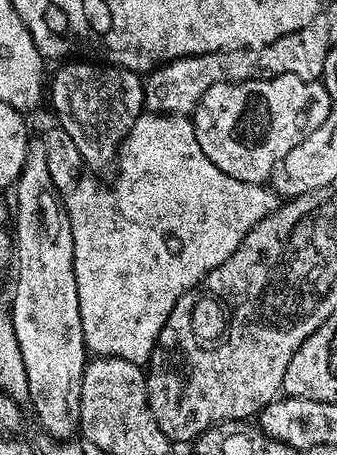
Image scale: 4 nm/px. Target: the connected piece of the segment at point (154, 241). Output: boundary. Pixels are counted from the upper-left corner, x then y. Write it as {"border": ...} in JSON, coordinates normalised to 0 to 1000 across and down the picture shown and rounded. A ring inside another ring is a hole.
{"border":[[[442,242],[424,244],[421,253],[404,259],[392,286],[374,297],[362,323],[350,327],[347,369],[350,389],[338,396],[338,415],[329,422],[315,413],[300,413],[285,398],[267,396],[279,391],[246,391],[214,420],[193,424],[190,455],[214,497],[226,646],[237,659],[237,708],[249,725],[258,776],[276,778],[282,785],[350,782],[362,791],[421,804],[442,793],[457,756],[469,749],[475,725],[487,716],[487,708],[499,708],[499,690],[510,690],[528,657],[558,635],[585,629],[611,609],[614,598],[632,593],[641,580],[659,578],[691,547],[706,545],[712,532],[730,521],[730,512],[745,510],[777,484],[777,477],[798,475],[810,459],[828,455],[831,433],[798,409],[712,404],[700,391],[662,387],[659,376],[617,347],[617,338],[605,338],[605,330],[593,330],[593,312],[582,312],[573,262],[496,255]]]}

